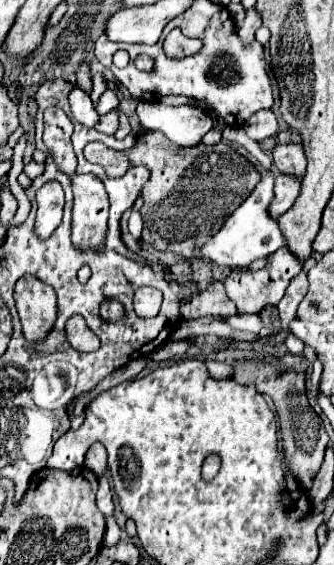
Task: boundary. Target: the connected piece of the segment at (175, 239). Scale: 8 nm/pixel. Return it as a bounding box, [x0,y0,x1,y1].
[85,130,259,258]

